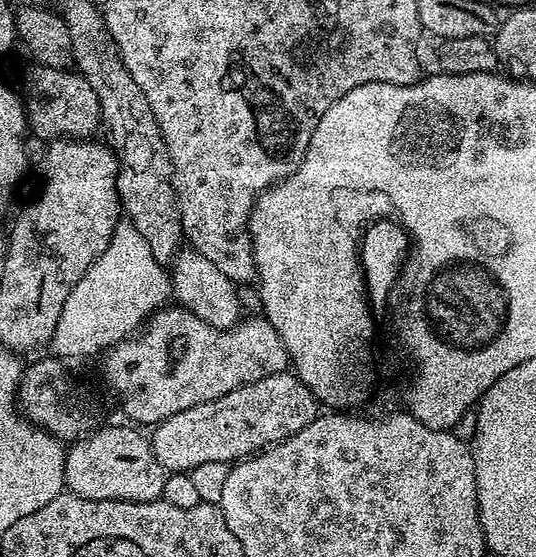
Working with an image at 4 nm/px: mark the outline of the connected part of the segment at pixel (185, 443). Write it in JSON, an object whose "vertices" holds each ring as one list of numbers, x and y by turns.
{"vertices":[[284,372,265,376,265,380,250,382,248,386,237,388,225,396,217,396,217,400,209,400,197,404,193,408,185,408,185,412,177,412,177,416,169,416,164,422,158,423,150,431,149,437,153,456,168,472,190,472,201,464,225,462,234,464,249,458,260,450,284,442,289,436,301,432,305,424,313,424,313,420,321,413,321,403,313,396,311,389,303,383,294,372]]}

